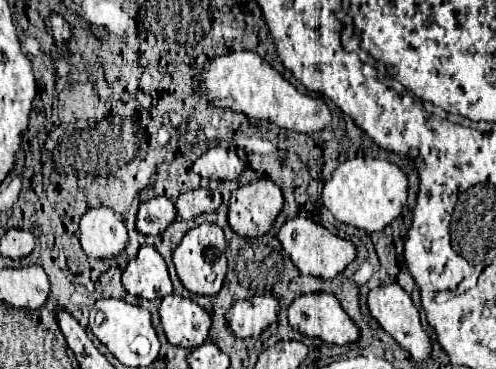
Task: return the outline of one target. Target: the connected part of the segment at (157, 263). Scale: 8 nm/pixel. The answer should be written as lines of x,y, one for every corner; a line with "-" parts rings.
152,246
140,248
138,256
124,270
122,284
130,296
146,300
162,300
174,290
164,258

